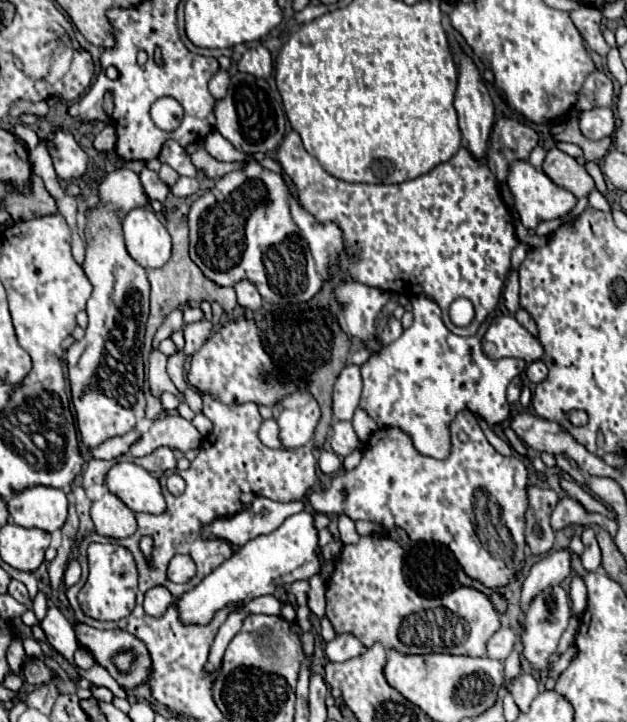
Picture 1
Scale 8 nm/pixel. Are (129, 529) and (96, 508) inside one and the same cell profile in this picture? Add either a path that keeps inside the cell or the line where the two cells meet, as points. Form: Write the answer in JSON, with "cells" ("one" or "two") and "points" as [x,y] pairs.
{"cells":"one","points":[[121,522]]}

